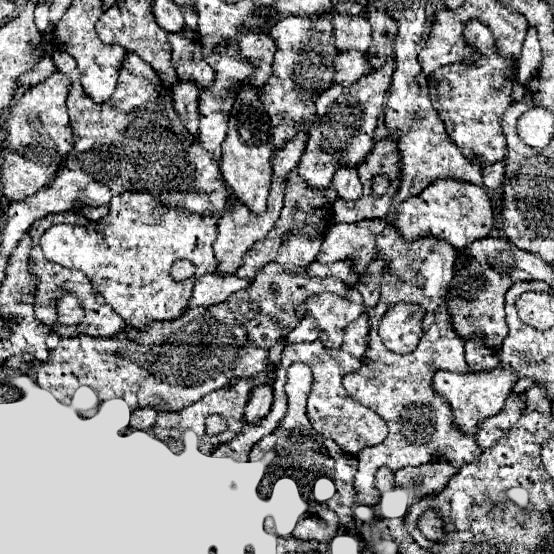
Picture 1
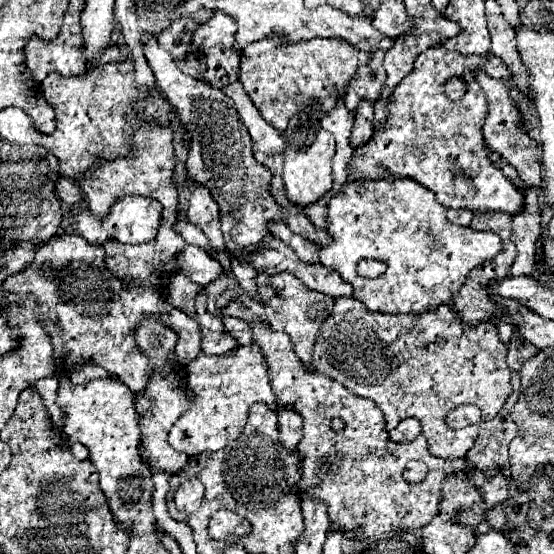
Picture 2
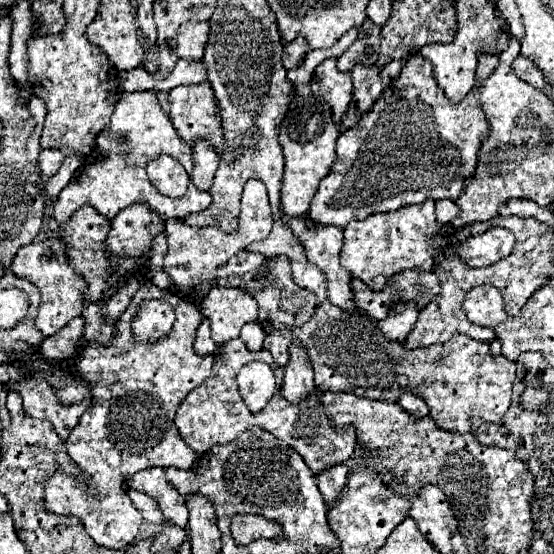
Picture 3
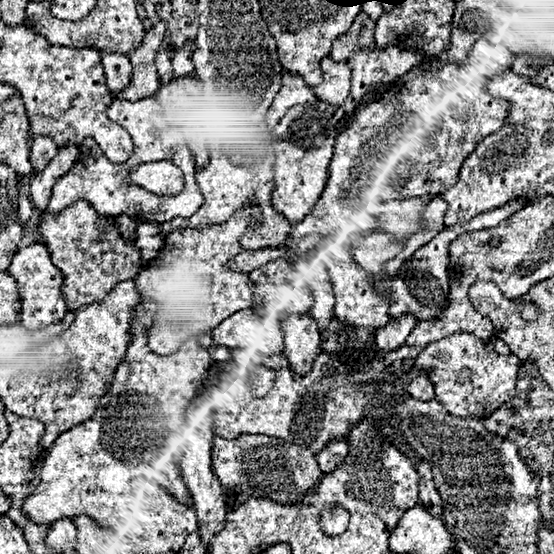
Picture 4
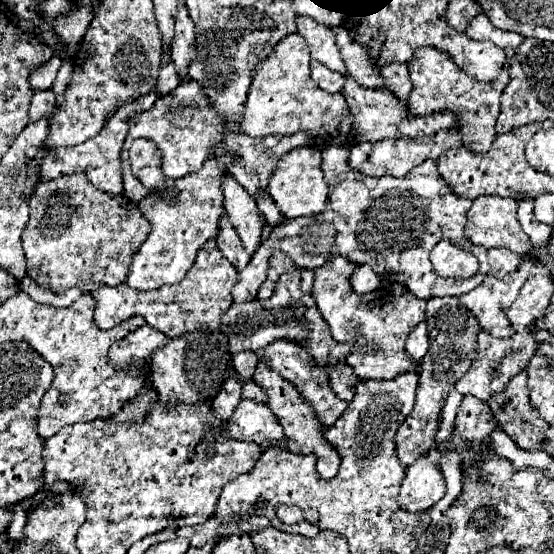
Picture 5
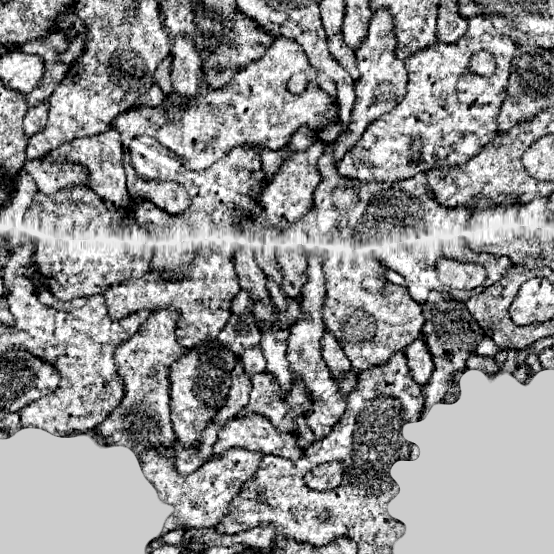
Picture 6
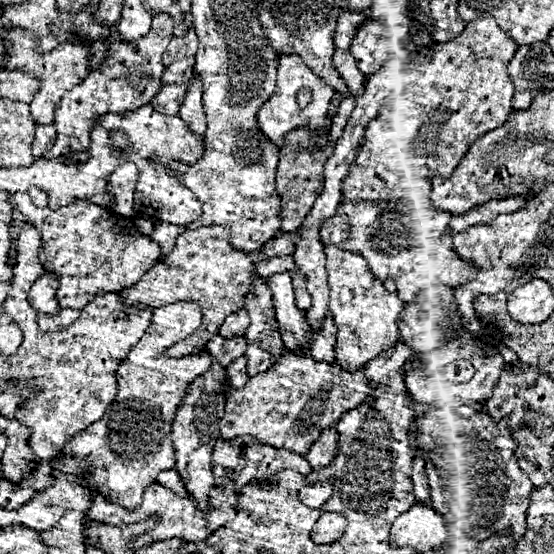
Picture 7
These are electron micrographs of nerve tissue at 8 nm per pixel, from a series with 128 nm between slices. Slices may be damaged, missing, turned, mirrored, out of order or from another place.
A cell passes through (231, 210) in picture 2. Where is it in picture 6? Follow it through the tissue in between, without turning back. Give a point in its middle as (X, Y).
(154, 97)

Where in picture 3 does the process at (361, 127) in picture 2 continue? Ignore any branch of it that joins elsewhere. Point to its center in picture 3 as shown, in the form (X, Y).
(368, 82)

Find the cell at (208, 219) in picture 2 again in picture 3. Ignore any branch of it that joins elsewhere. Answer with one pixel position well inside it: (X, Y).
(207, 161)

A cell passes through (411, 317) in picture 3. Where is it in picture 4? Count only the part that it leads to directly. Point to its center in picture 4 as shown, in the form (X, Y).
(394, 336)

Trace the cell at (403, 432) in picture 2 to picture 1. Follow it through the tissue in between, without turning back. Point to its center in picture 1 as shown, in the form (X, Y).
(141, 419)

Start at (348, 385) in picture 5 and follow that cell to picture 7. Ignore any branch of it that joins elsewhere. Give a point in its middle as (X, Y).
(325, 351)

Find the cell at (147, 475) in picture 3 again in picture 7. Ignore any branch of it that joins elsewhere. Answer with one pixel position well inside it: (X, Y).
(171, 479)

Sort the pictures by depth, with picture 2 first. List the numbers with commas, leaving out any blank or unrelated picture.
2, 1, 3, 4, 7, 6, 5

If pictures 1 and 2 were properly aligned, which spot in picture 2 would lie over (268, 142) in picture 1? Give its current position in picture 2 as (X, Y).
(285, 142)

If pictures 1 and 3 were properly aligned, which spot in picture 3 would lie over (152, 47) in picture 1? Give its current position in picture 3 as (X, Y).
(401, 47)

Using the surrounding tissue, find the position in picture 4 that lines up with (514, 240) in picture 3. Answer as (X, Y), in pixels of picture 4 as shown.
(517, 236)

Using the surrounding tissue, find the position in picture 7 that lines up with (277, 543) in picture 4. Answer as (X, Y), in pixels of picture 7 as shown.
(275, 553)

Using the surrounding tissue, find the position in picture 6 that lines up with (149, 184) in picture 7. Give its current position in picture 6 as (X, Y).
(143, 177)

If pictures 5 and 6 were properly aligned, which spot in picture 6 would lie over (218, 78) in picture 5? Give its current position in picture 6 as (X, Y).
(213, 78)

